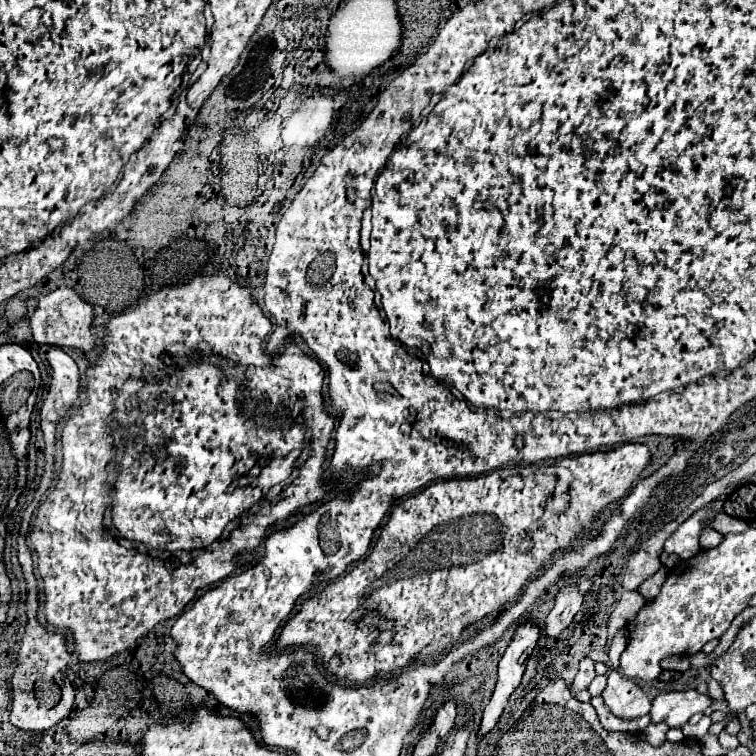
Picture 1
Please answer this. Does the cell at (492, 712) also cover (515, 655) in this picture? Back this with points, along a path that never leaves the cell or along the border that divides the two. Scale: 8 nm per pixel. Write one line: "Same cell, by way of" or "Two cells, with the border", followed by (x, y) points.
Same cell, by way of (507, 684)

